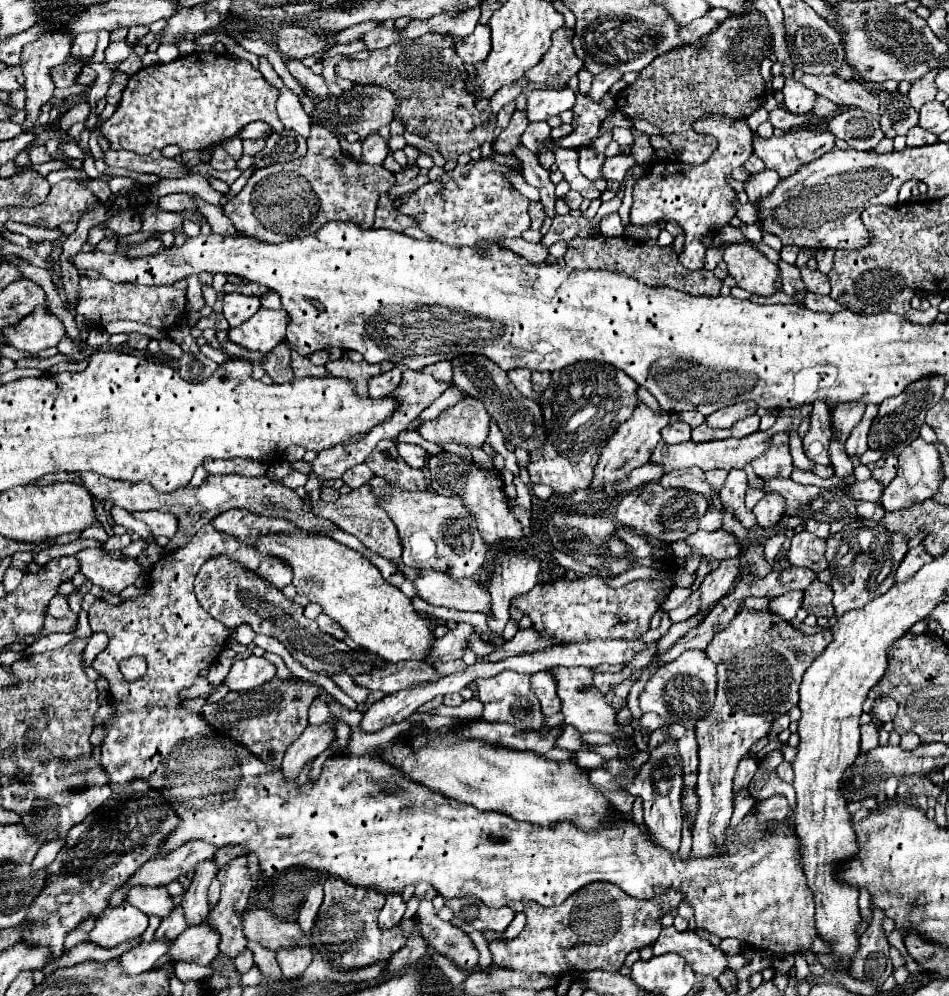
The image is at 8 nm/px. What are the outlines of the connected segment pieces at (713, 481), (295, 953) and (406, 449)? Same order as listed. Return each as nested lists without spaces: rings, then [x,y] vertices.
[[[715,469],[715,471],[709,471],[709,473],[707,473],[707,483],[709,483],[715,491],[721,491],[721,487],[723,487],[723,483],[725,483],[725,477],[727,477],[727,473],[725,473],[723,469]]]
[[[291,947],[277,951],[277,961],[285,979],[301,977],[301,973],[309,967],[311,959],[313,959],[313,951],[309,947]]]
[[[397,443],[397,449],[399,449],[399,455],[403,457],[403,461],[411,467],[425,467],[427,465],[427,457],[429,453],[419,447],[419,445],[411,445],[411,443]]]

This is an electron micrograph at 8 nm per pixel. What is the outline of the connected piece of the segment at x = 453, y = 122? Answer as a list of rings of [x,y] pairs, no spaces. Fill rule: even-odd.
[[[425,33],[419,39],[375,49],[371,51],[371,57],[363,61],[363,85],[389,89],[399,99],[395,121],[401,121],[405,131],[437,145],[445,161],[453,161],[463,153],[479,149],[485,141],[495,141],[495,117],[475,107],[475,97],[467,91],[467,79],[469,73],[455,53],[453,39],[439,33]],[[487,121],[489,127],[485,129],[483,123]]]

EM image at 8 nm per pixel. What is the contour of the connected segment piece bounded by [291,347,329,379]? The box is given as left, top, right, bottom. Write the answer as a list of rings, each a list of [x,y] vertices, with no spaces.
[[[291,347],[291,367],[293,367],[293,373],[297,379],[301,379],[301,377],[327,377],[329,375],[329,371],[325,367],[313,365],[311,359],[299,355],[295,347]]]

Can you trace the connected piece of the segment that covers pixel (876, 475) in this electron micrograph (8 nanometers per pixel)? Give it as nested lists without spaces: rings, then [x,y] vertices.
[[[895,455],[885,457],[885,461],[883,461],[881,465],[873,467],[871,475],[873,475],[873,479],[877,479],[879,483],[883,483],[883,487],[885,487],[887,483],[891,483],[891,481],[895,479],[895,475],[897,475],[897,457],[895,457]]]

